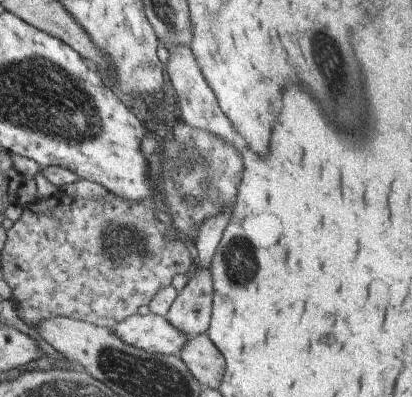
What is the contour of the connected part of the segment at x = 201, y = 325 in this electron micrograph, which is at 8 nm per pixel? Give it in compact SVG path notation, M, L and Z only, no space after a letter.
M200 268L194 278L174 298L164 318L176 328L180 334L193 337L206 333L210 323L212 299L212 276L209 268Z

